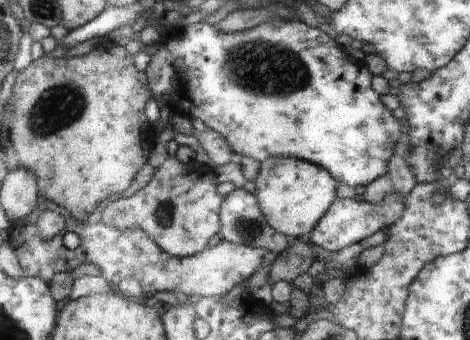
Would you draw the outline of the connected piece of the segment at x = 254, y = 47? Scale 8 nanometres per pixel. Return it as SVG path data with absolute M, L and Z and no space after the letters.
M278 18L251 29L236 32L222 32L218 30L218 26L202 22L177 30L174 36L158 43L156 53L151 56L146 73L148 88L157 102L168 102L167 98L171 96L172 91L181 90L181 99L184 101L182 111L191 113L193 118L202 120L206 126L220 134L228 142L230 150L236 154L242 154L259 163L273 156L299 158L325 168L338 184L344 182L348 186L366 186L388 172L388 162L394 154L394 146L400 134L405 132L405 125L381 103L380 95L372 88L373 74L368 71L366 65L362 62L348 61L347 57L343 48L319 27L308 26L299 20Z

